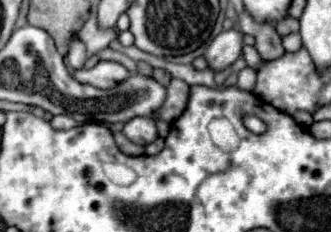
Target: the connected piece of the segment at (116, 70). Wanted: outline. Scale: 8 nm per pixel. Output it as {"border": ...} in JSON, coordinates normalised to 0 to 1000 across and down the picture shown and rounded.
{"border":[[[302,259],[278,302],[230,302],[224,336],[236,353],[278,362],[278,371],[308,379],[308,388],[332,388],[332,379],[356,371],[363,353],[387,345],[393,310],[369,276],[356,276],[356,267],[314,267],[314,259]]]}

